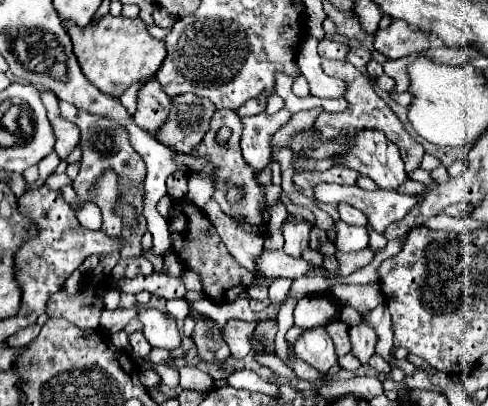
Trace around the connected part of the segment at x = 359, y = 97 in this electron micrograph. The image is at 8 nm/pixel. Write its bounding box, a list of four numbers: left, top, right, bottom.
[309,59,425,173]

